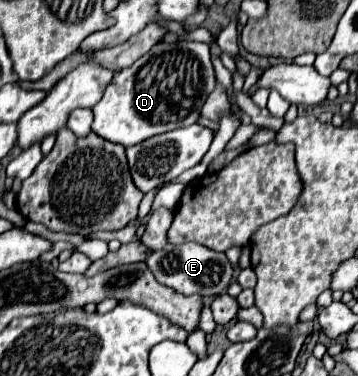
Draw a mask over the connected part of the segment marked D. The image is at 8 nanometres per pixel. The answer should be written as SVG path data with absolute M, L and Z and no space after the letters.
M163 41L131 67L121 69L115 75L115 81L105 89L103 99L91 109L95 115L91 131L111 143L131 147L153 135L193 125L215 85L217 81L207 43Z

